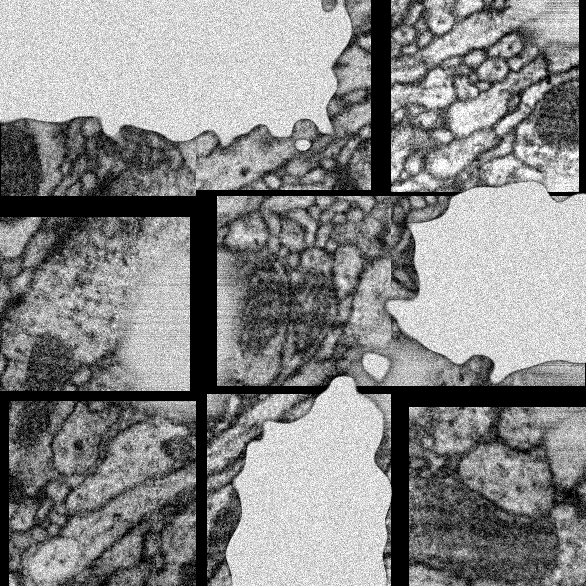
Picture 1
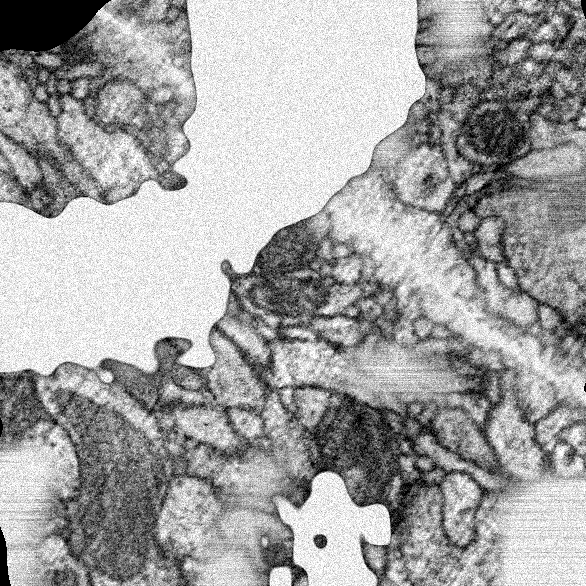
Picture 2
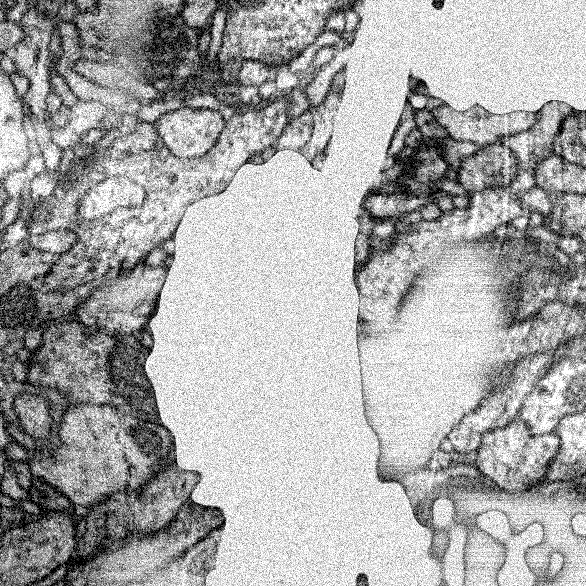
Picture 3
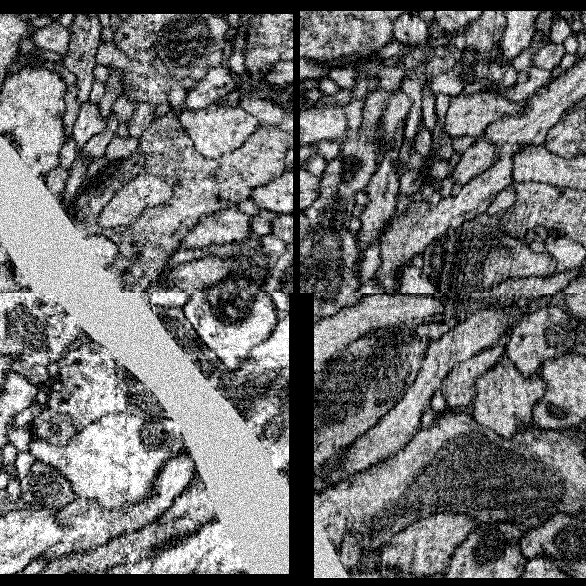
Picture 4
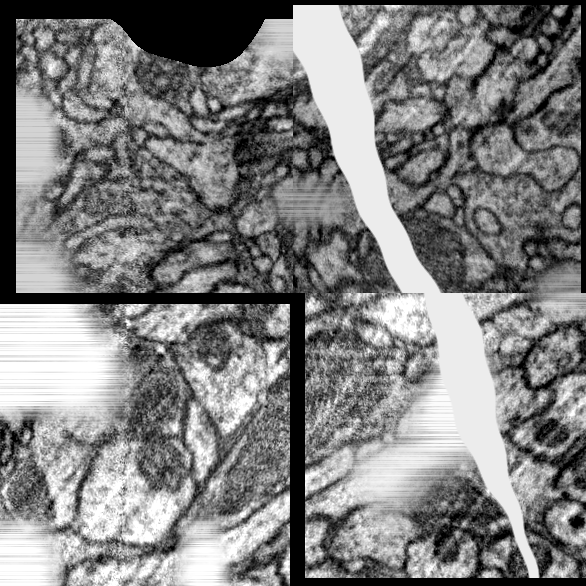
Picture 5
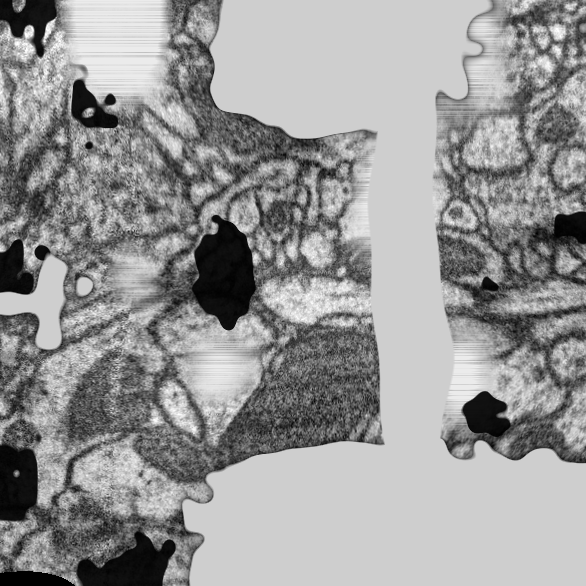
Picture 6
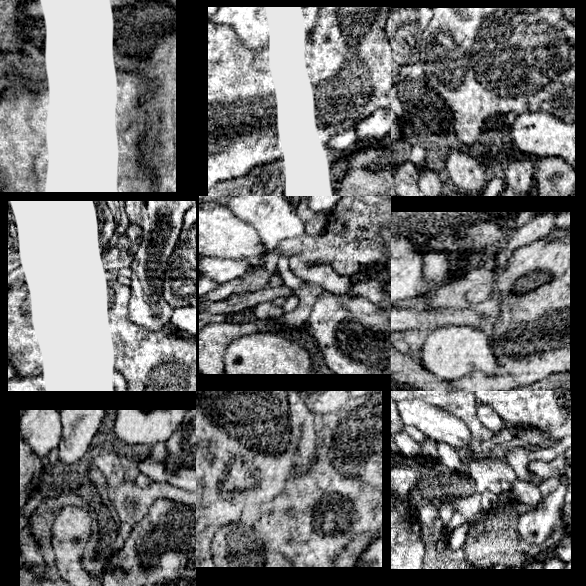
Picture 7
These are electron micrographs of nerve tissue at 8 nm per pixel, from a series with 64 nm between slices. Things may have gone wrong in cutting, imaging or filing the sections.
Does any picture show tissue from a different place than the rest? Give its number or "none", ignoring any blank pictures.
7

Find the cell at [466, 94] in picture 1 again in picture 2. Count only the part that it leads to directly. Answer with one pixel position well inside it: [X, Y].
[560, 417]

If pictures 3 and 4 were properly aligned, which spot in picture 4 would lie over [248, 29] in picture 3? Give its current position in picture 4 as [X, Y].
[285, 30]

